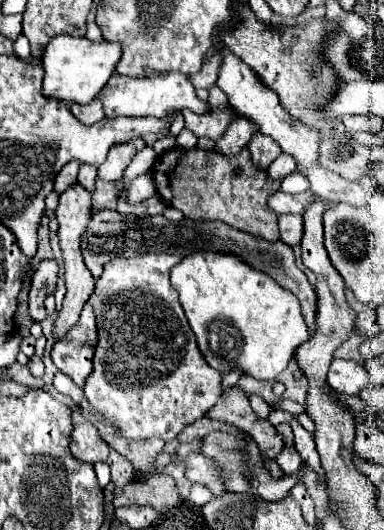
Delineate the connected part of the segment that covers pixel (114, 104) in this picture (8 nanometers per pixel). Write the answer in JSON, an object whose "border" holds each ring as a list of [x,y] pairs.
{"border":[[[169,72],[169,74],[149,74],[145,78],[129,78],[113,74],[105,88],[97,96],[103,104],[107,118],[117,116],[165,116],[167,110],[183,110],[189,108],[195,114],[205,114],[209,108],[205,108],[205,102],[201,102],[195,94],[193,84],[189,78],[181,72]]]}

